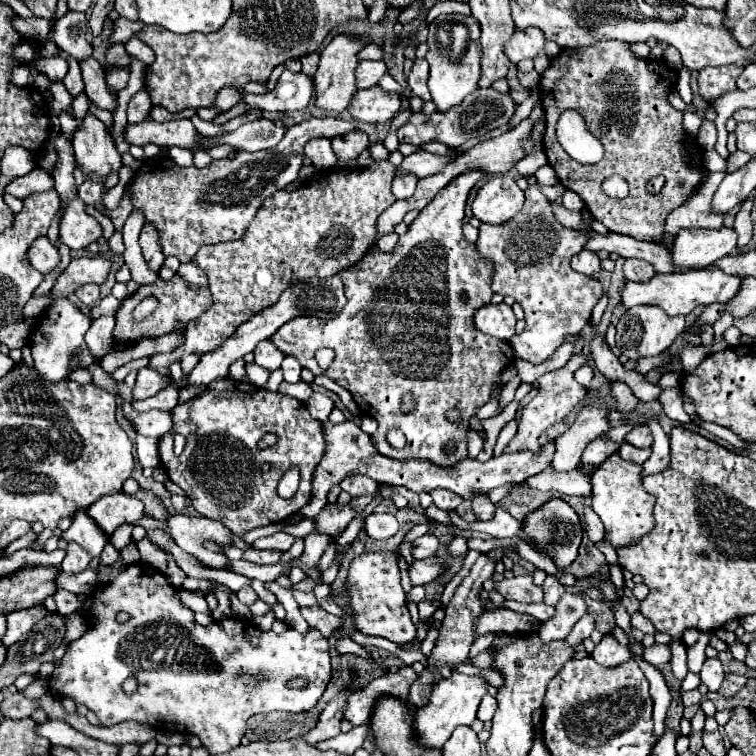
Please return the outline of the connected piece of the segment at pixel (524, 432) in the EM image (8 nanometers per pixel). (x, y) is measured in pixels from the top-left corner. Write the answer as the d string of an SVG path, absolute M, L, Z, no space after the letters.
M573 354L571 360L569 360L563 368L559 368L559 370L555 370L555 372L549 372L549 374L543 374L543 376L539 378L539 392L537 392L537 396L523 408L523 416L521 416L521 422L519 422L519 430L517 430L517 434L511 438L509 446L505 446L503 454L509 454L509 452L513 454L515 450L531 450L533 454L539 454L539 450L541 450L539 436L541 436L551 424L555 424L555 422L559 422L559 420L565 420L579 404L589 402L589 390L583 388L581 384L577 384L575 378L573 378L573 372L575 372L579 366L583 366L583 364L587 364L587 356L585 356L585 354Z

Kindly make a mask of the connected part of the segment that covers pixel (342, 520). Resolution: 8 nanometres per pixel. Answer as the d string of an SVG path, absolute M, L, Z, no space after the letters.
M327 504L317 516L317 532L333 536L337 532L341 532L343 528L347 528L347 524L355 518L355 512L351 510L351 506L345 508L337 508L335 504Z

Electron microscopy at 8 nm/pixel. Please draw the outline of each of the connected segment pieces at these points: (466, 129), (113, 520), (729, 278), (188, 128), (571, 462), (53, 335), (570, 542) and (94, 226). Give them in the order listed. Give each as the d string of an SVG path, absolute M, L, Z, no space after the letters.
M493 88L477 90L475 94L467 96L461 106L453 106L447 112L435 112L435 114L429 114L429 116L415 114L397 132L397 136L399 136L399 142L409 142L409 144L415 144L415 146L423 146L427 142L443 142L447 146L459 148L461 144L465 144L471 138L483 136L489 130L505 126L511 120L513 112L515 112L515 104L513 104L513 100L511 100L509 94L499 94Z
M111 494L111 496L103 496L99 502L95 502L87 514L95 520L95 524L107 534L111 536L115 532L117 526L121 526L123 522L131 522L135 524L141 516L143 516L143 502L137 500L135 496L129 494Z
M705 268L705 270L691 270L681 274L657 274L649 282L629 282L625 284L625 290L621 294L621 302L625 308L637 306L637 304L655 304L659 306L667 316L677 314L689 314L697 306L707 306L713 302L729 302L741 288L741 278L735 274L727 274L719 268Z
M189 118L171 120L171 122L143 120L137 124L127 124L123 130L123 138L129 144L137 146L157 144L157 146L193 148L197 142L197 130Z
M587 406L579 412L571 428L557 438L557 450L553 454L551 468L557 472L575 470L585 446L609 430L607 410L603 406Z
M67 298L55 300L51 304L51 310L39 318L37 328L29 336L29 342L31 342L31 352L33 352L33 360L35 360L35 370L45 380L59 382L59 380L67 378L67 374L71 372L69 360L71 360L71 352L73 350L83 350L83 368L95 360L91 356L91 352L87 350L85 342L83 342L83 334L89 330L89 324L91 324L91 318L87 314L83 314Z
M551 498L547 500L543 506L539 506L537 510L533 510L531 514L527 514L523 518L523 530L527 534L527 538L531 542L537 544L539 552L547 558L551 558L555 562L555 566L559 570L565 570L571 566L571 562L577 558L577 550L581 546L581 522L579 516L575 514L575 510L561 498Z
M75 198L69 202L69 208L61 220L61 240L71 248L71 250L81 250L87 244L95 242L103 234L101 224L97 218L87 214L85 204L81 198Z

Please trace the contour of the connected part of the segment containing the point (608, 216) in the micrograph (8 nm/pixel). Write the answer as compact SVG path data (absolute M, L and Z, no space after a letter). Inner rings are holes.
M609 40L609 42L603 42L603 44L597 44L597 46L587 46L587 48L579 48L579 50L563 50L555 62L551 62L549 70L541 76L541 104L545 108L545 136L543 136L543 148L545 148L545 154L547 154L547 160L549 164L555 168L561 184L567 188L567 190L573 190L581 196L581 200L587 204L587 208L591 210L591 214L603 222L607 226L609 232L619 232L619 234L627 234L631 238L639 238L639 240L647 240L647 242L659 242L665 234L665 218L667 214L681 206L691 194L695 194L697 190L697 184L701 182L701 176L703 176L703 168L701 168L701 162L699 158L693 154L693 138L687 140L685 132L683 132L683 112L675 110L669 106L667 102L667 92L669 88L675 86L675 80L677 80L677 74L671 72L669 68L665 68L663 64L657 64L657 62L649 62L649 60L641 60L641 58L635 58L629 50L627 50L627 44L623 42L617 42L617 40ZM565 110L577 110L589 132L601 140L601 144L605 146L605 156L601 162L597 164L579 164L575 160L569 158L569 154L561 148L561 144L557 142L557 134L555 134L555 126L557 126L557 120L561 116L561 112ZM607 118L611 130L607 134L601 132L601 120ZM609 176L621 176L627 184L629 184L629 196L627 198L621 198L613 204L613 198L609 198L603 190L601 190L601 184L605 182L605 178ZM655 176L665 176L665 186L661 192L653 194L647 190L647 184L651 178Z

